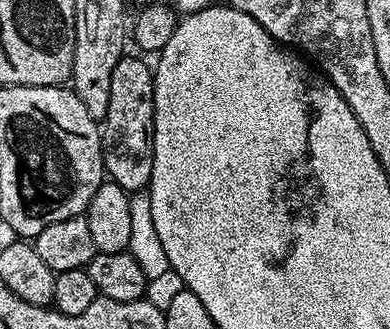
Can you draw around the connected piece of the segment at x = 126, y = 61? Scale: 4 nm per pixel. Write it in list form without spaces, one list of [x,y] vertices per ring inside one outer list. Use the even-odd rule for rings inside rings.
[[[127,53],[123,55],[120,61],[116,61],[116,69],[112,72],[111,95],[108,96],[108,113],[100,123],[100,130],[102,132],[102,166],[105,174],[108,176],[109,182],[120,185],[120,189],[124,189],[125,191],[142,193],[149,188],[150,178],[152,177],[152,157],[156,154],[156,143],[152,138],[156,131],[156,84],[151,64],[149,62],[146,64],[144,60],[137,59],[137,57],[142,57],[139,57],[137,54],[134,54],[134,56],[133,54],[134,53]]]

